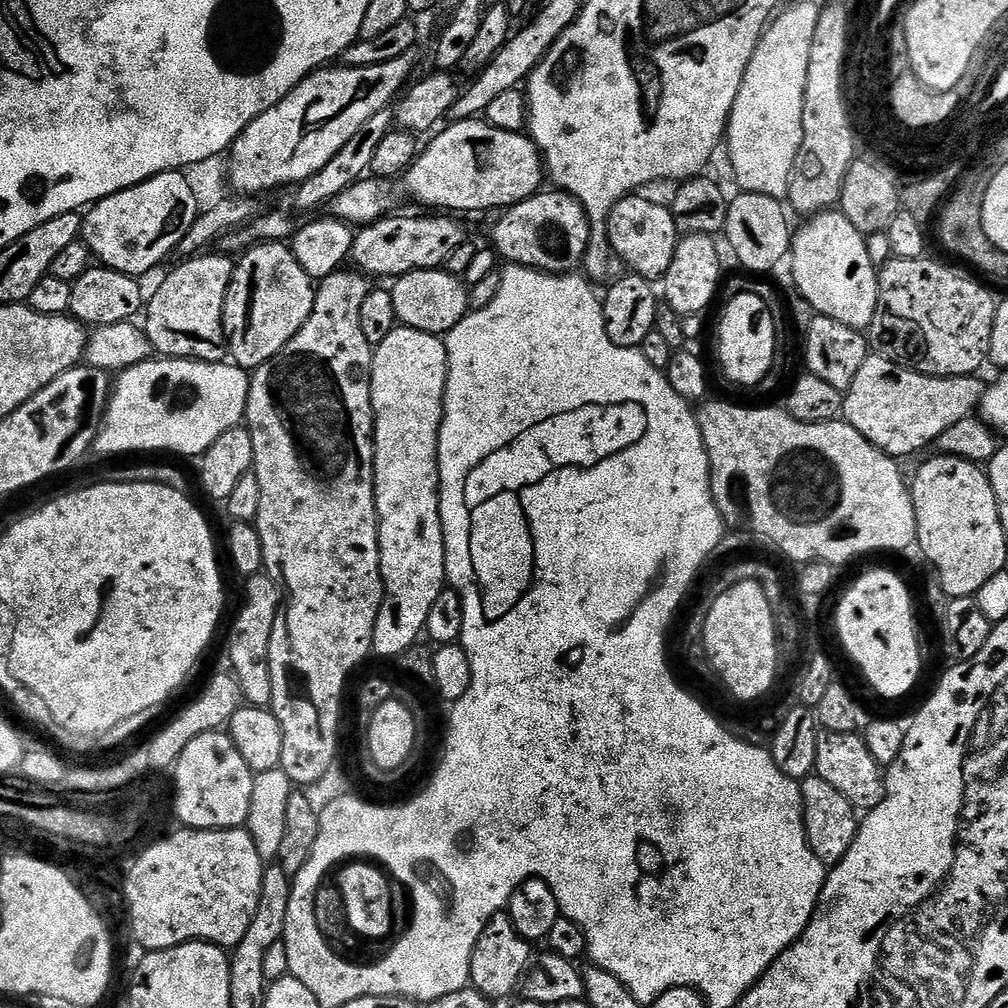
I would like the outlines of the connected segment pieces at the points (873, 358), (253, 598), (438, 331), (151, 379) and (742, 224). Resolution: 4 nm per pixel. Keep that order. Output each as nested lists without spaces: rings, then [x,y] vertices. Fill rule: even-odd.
[[[870,354],[866,362],[862,362],[854,382],[850,382],[848,391],[844,393],[842,416],[846,423],[858,430],[858,434],[862,434],[862,438],[866,438],[866,442],[870,442],[887,456],[912,456],[915,452],[922,451],[927,444],[935,445],[936,439],[946,430],[950,430],[950,426],[962,422],[979,409],[980,399],[983,398],[986,387],[985,381],[980,379],[979,375],[927,376],[881,356]]]
[[[257,574],[247,577],[248,593],[244,596],[244,605],[228,632],[228,660],[230,671],[240,684],[241,697],[253,708],[268,708],[274,694],[274,682],[270,682],[270,638],[274,634],[274,622],[280,617],[282,603],[282,589],[273,576]]]
[[[427,268],[414,270],[395,277],[390,291],[394,298],[394,314],[403,327],[422,330],[426,334],[444,338],[462,318],[468,315],[468,288],[459,276],[451,276],[447,270]]]
[[[175,358],[140,360],[115,377],[108,409],[96,434],[95,451],[112,456],[108,458],[123,457],[120,456],[123,452],[181,452],[184,456],[203,457],[205,450],[214,446],[226,430],[237,427],[244,420],[249,383],[249,373],[232,362],[207,364],[201,360]]]
[[[745,191],[739,195],[731,197],[723,235],[728,236],[728,244],[742,267],[749,268],[752,274],[768,274],[764,272],[770,271],[783,256],[785,259],[789,255],[794,235],[793,229],[788,229],[789,213],[785,205],[773,196]]]

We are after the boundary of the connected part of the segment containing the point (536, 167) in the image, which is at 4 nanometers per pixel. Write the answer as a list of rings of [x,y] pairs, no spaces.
[[[480,118],[463,120],[457,124],[449,123],[447,127],[441,127],[431,137],[433,140],[425,148],[423,145],[416,161],[402,177],[405,190],[414,199],[429,204],[432,207],[429,209],[432,210],[447,210],[452,214],[460,214],[456,212],[488,212],[491,208],[507,210],[513,204],[535,196],[541,191],[543,184],[540,183],[545,183],[546,169],[540,149],[527,135],[498,130],[494,125]]]

